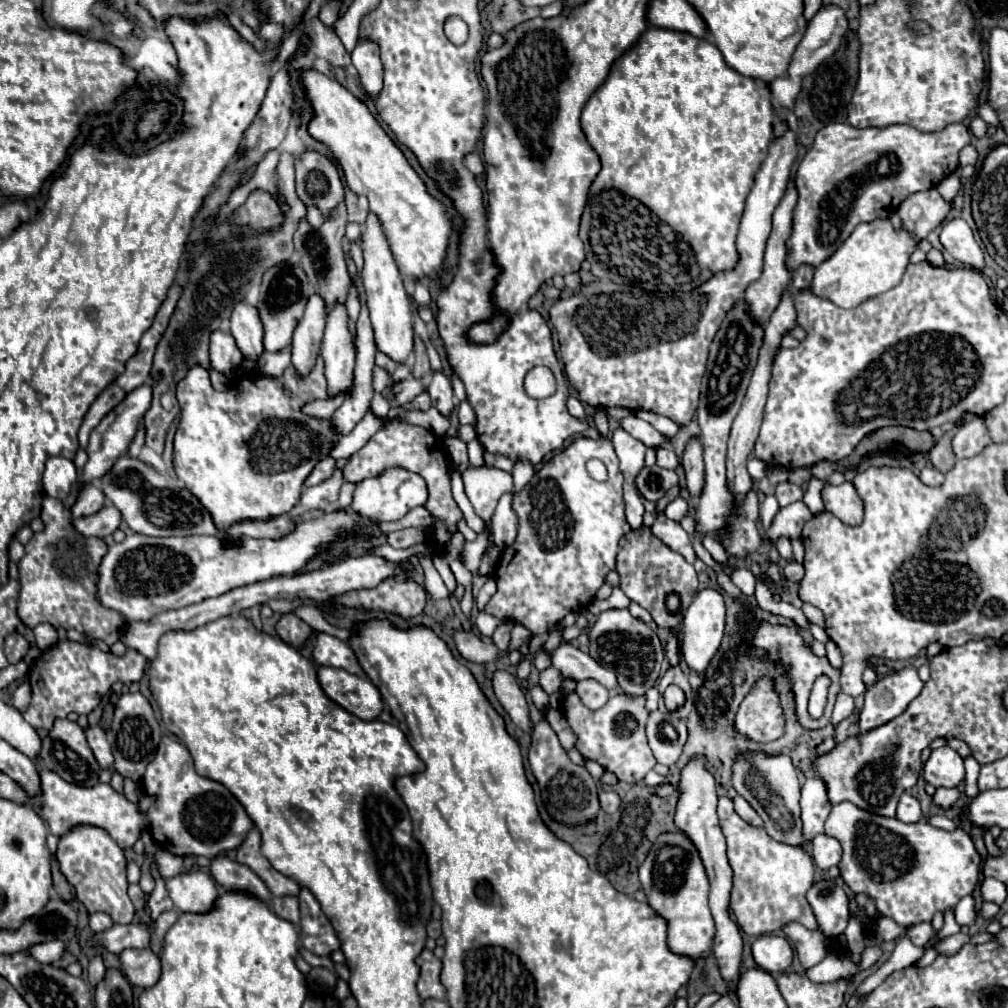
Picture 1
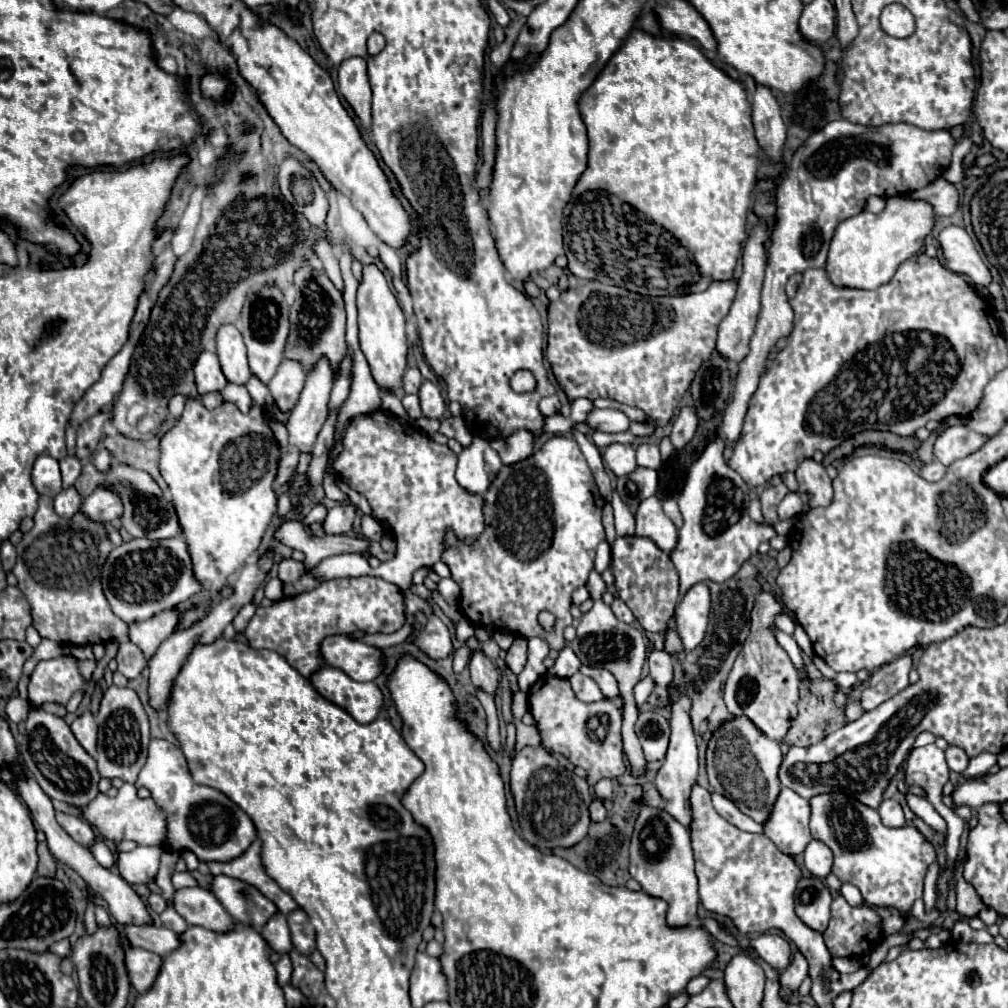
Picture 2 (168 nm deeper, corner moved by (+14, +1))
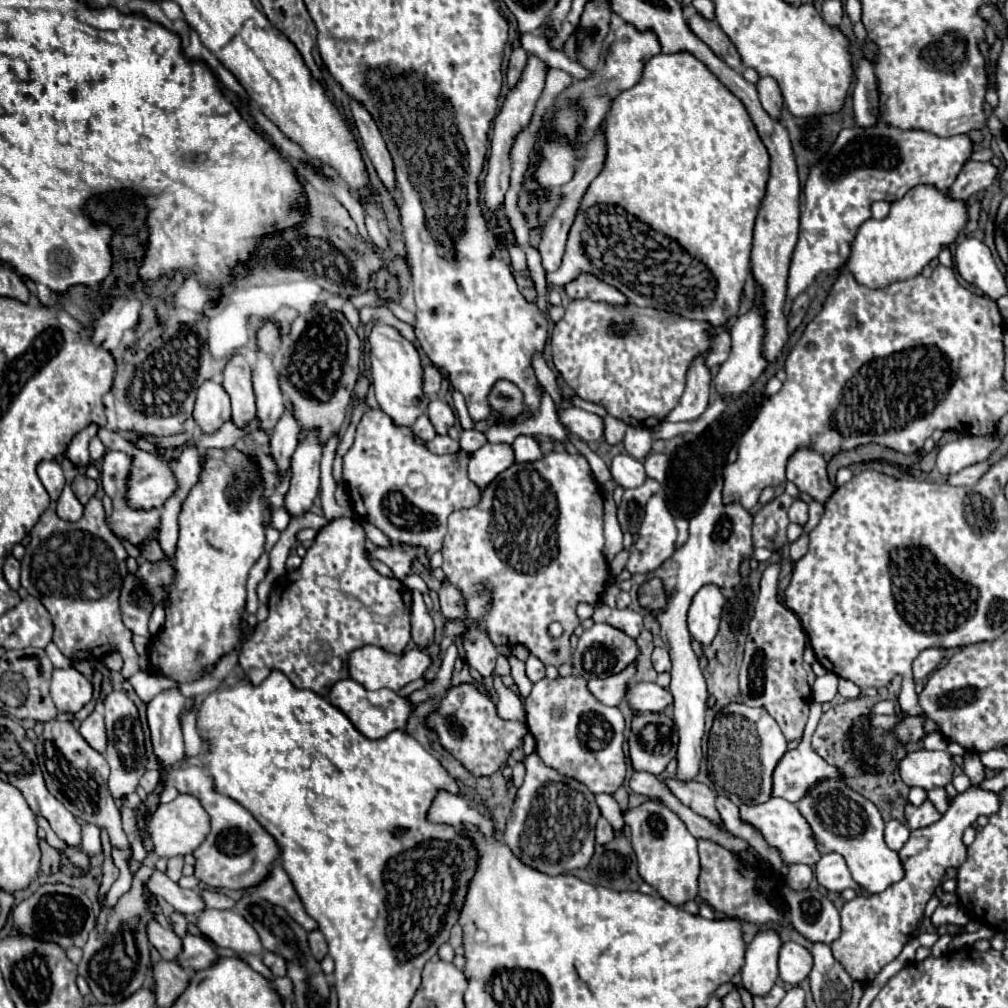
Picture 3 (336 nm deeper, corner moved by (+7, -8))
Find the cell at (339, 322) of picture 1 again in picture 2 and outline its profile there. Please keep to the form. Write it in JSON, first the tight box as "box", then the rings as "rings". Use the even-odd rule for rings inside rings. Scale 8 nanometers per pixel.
{"box":[286,360,334,452],"rings":[[[320,360],[308,374],[298,404],[286,420],[288,442],[300,452],[314,448],[314,440],[328,418],[328,398],[334,382],[334,372],[328,360]]]}

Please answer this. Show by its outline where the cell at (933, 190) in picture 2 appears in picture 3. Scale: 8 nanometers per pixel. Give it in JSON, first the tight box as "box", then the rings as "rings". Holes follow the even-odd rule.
{"box":[945,161,997,201],"rings":[[[967,161],[957,175],[955,183],[945,191],[955,201],[967,201],[971,195],[985,191],[997,177],[997,169],[991,163]]]}

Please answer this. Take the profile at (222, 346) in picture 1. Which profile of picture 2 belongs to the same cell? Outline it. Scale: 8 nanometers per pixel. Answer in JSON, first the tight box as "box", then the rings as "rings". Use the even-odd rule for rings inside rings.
{"box":[194,352,228,396],"rings":[[[202,352],[198,364],[194,364],[194,376],[196,376],[196,390],[200,396],[208,392],[222,392],[224,386],[228,384],[226,378],[222,376],[222,368],[214,352]]]}

